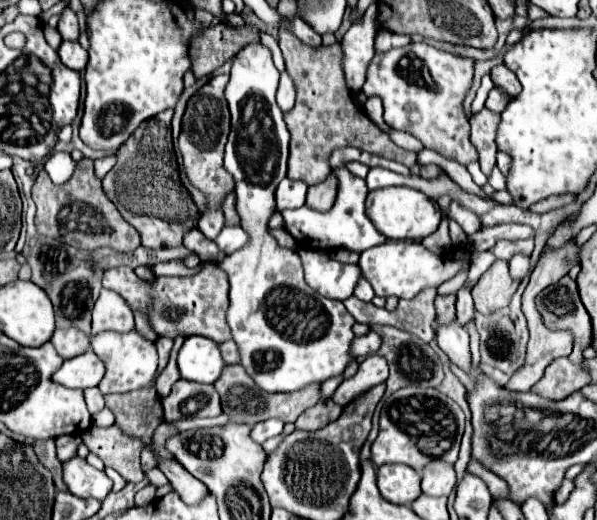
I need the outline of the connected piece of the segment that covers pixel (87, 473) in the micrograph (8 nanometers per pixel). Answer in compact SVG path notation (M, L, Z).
M80 457L64 463L64 483L72 495L82 499L94 497L98 501L104 501L112 491L112 481L106 477L106 473L94 469L86 463L86 459Z

